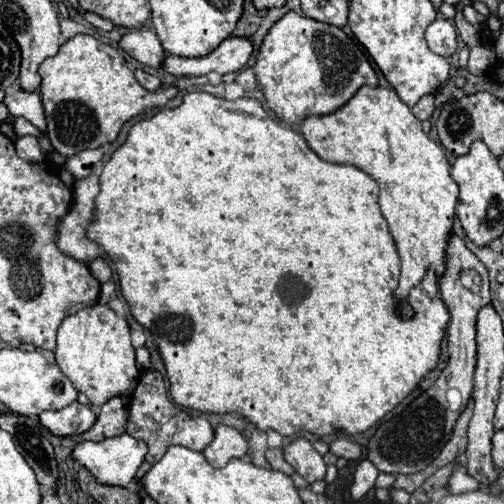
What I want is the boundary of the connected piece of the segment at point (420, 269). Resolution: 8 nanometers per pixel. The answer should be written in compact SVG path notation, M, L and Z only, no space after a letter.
M361 86L355 92L355 96L335 112L325 116L307 116L301 124L301 134L309 144L309 148L319 158L335 164L357 166L379 184L381 212L389 224L391 236L395 240L395 246L401 258L401 278L399 278L395 296L399 300L405 300L409 290L423 280L427 268L433 268L439 278L445 270L443 250L453 228L459 190L453 178L449 176L449 162L447 162L445 150L421 130L421 122L411 114L409 106L399 100L397 92L393 88L383 88L383 86Z

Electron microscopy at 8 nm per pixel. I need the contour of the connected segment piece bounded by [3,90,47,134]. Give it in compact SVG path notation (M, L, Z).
M19 90L15 94L7 94L3 100L13 116L27 118L33 126L37 126L43 134L47 134L47 120L43 116L43 102L39 100L39 92Z

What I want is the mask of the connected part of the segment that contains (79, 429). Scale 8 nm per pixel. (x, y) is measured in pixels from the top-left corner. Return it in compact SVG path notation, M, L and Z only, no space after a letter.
M73 402L61 410L47 410L39 416L39 422L55 436L83 434L95 424L95 412L79 402Z

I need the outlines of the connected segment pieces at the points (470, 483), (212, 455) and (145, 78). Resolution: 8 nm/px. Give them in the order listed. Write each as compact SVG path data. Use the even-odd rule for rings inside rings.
M457 464L457 466L455 466L455 472L451 474L451 480L449 480L447 488L449 488L451 494L463 494L463 492L479 490L479 482L467 474L465 466Z
M219 424L215 428L213 442L205 448L203 454L213 468L223 468L231 458L243 458L247 454L247 440L239 430Z
M135 70L135 76L139 80L139 84L151 92L159 90L161 88L161 78L159 76L153 76L153 74L147 74L145 70Z

